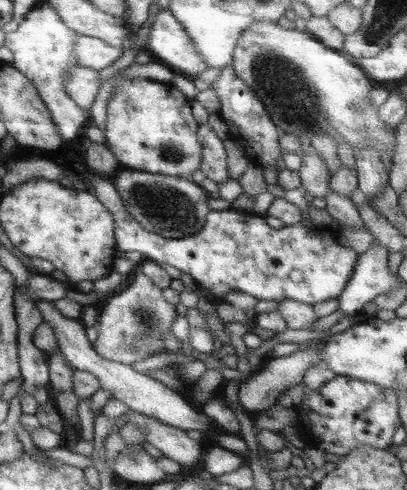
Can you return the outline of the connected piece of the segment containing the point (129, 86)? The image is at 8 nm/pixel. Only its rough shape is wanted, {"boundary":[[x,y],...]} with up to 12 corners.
{"boundary":[[128,74],[108,100],[124,168],[189,178],[202,143],[190,99]]}

